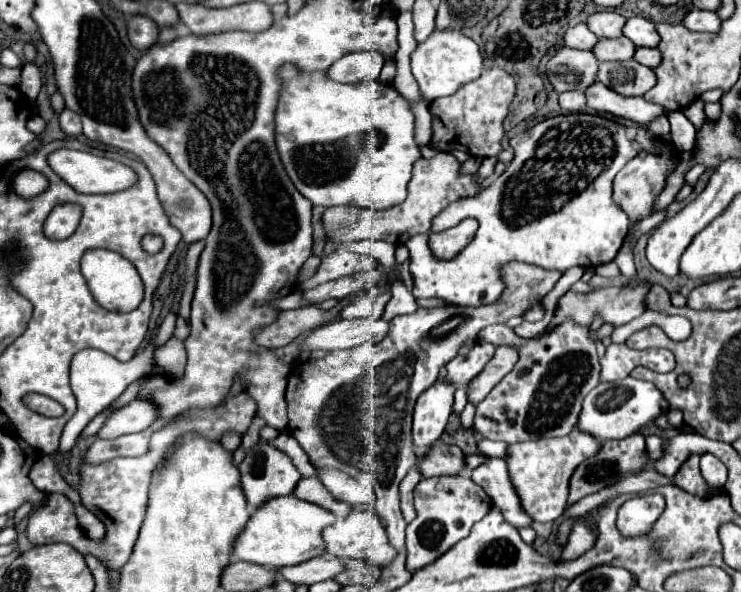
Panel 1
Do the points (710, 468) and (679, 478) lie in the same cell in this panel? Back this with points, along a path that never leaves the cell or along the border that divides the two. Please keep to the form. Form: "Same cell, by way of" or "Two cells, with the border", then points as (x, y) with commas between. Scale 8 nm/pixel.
Two cells, with the border (700, 455), (701, 474), (705, 482), (707, 482), (709, 486), (712, 486), (712, 489), (714, 491)

